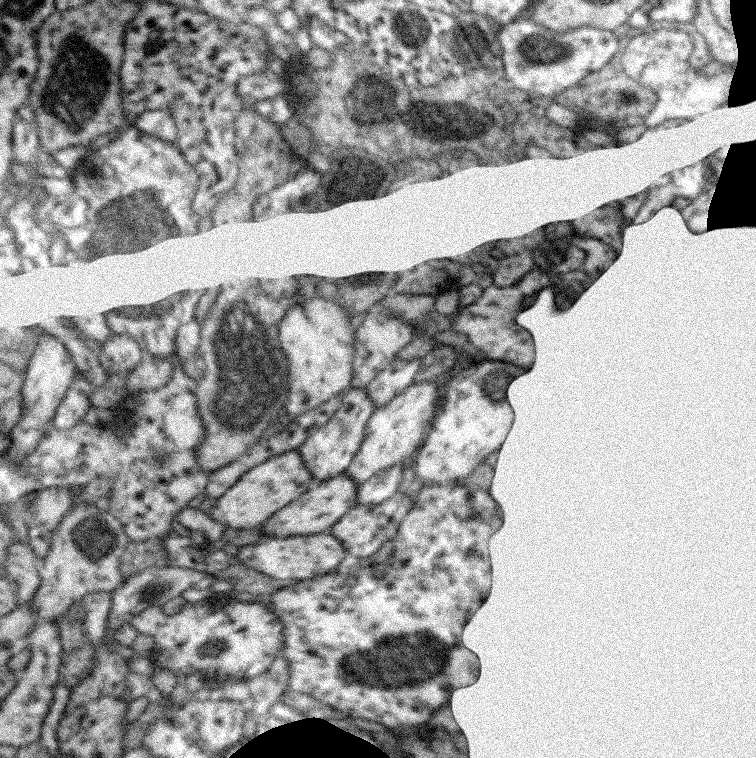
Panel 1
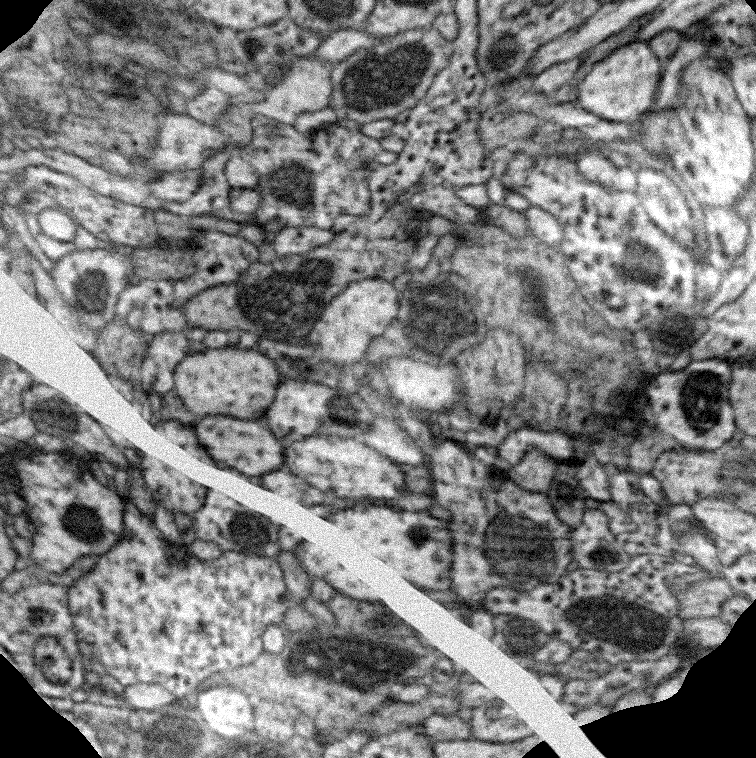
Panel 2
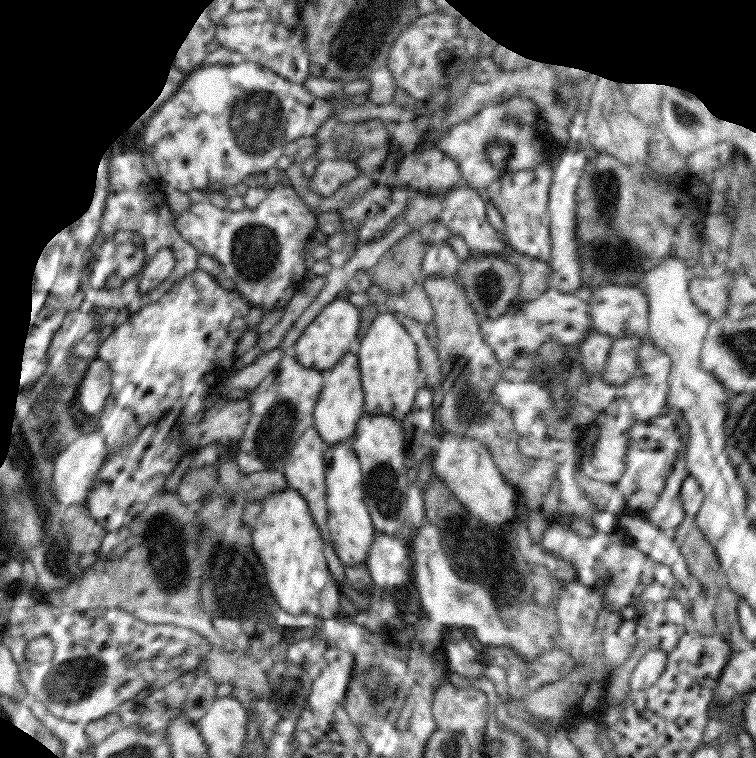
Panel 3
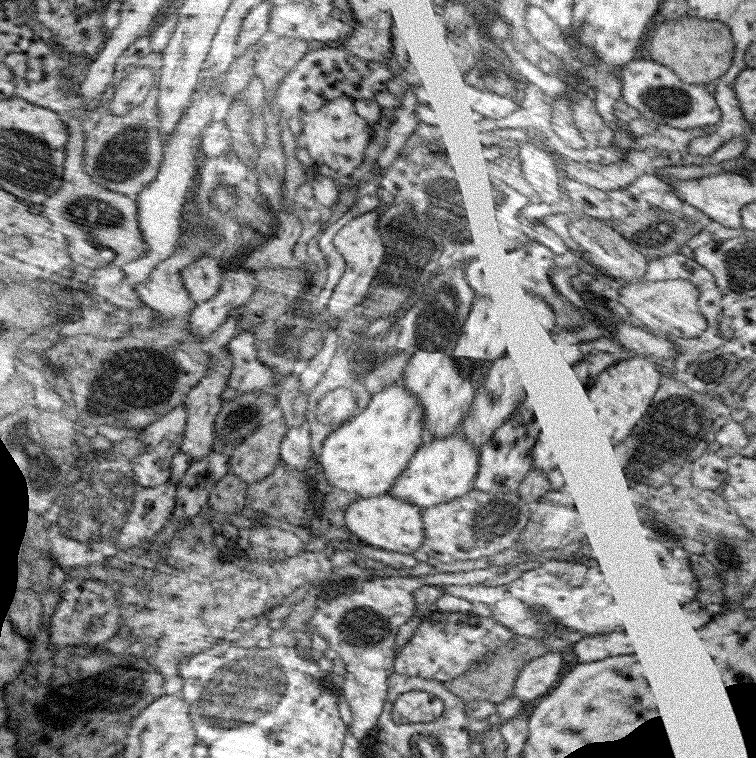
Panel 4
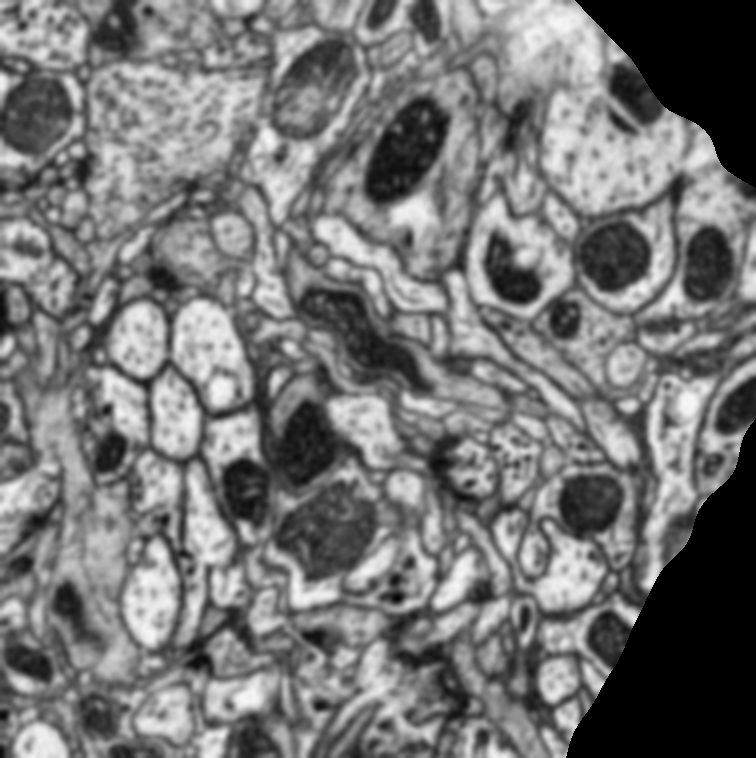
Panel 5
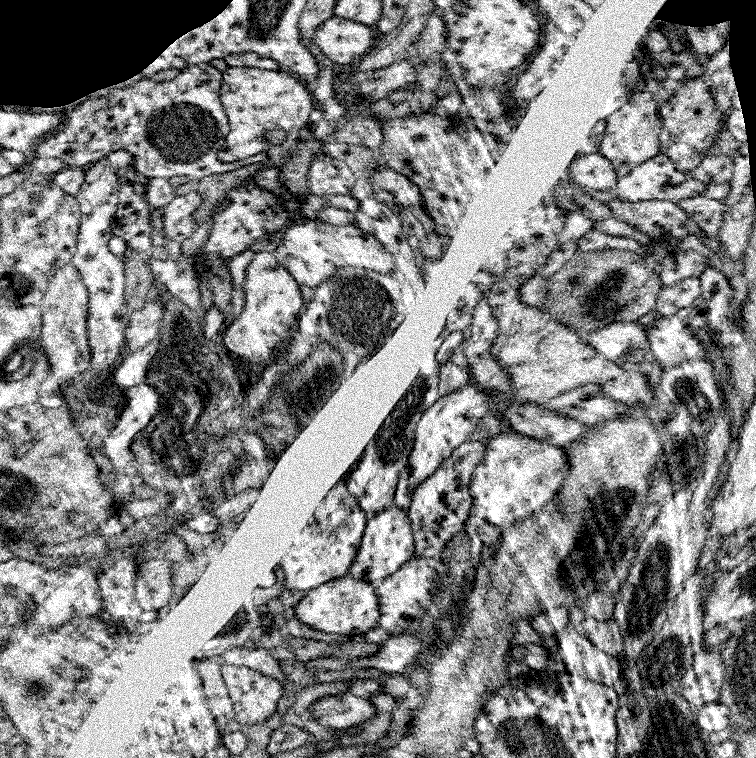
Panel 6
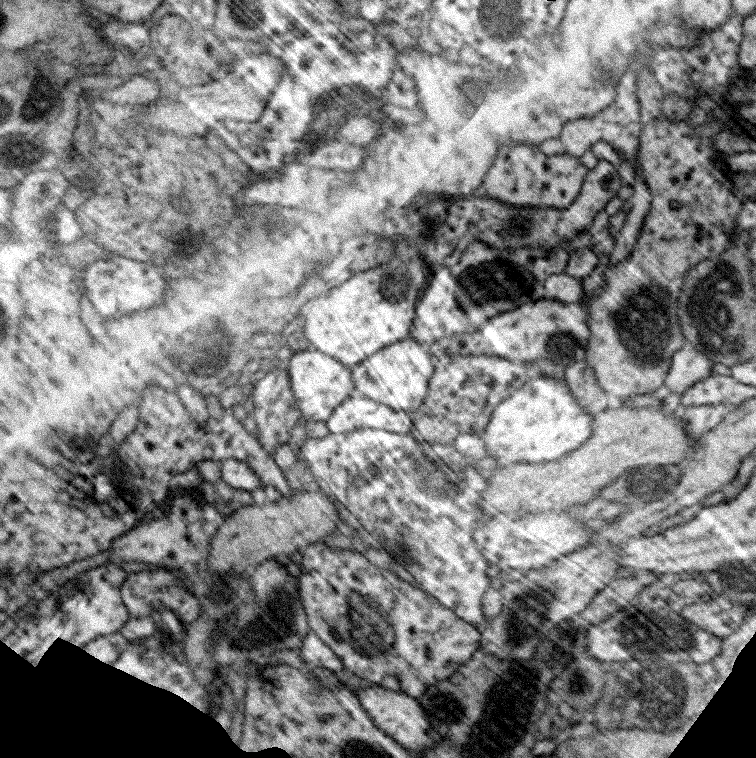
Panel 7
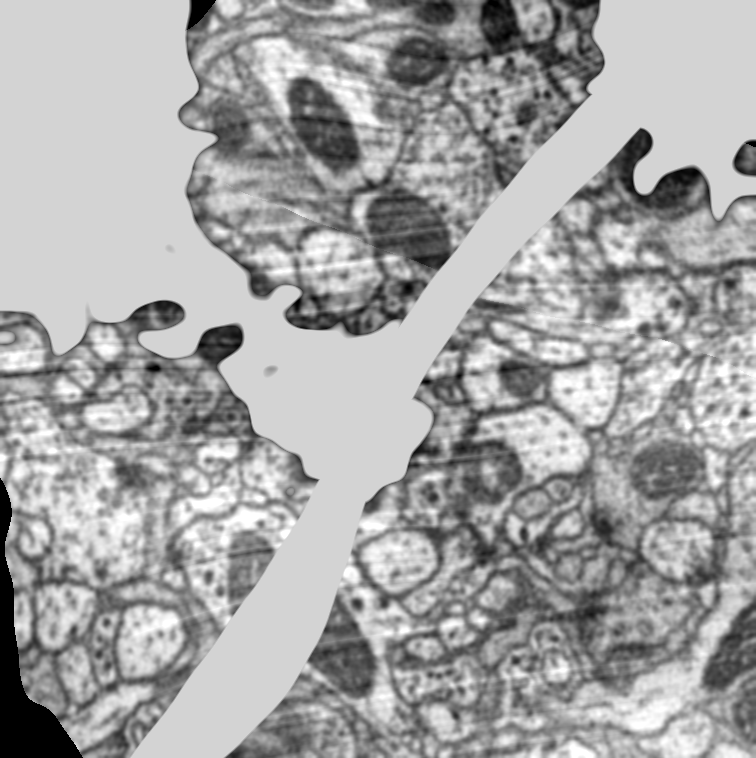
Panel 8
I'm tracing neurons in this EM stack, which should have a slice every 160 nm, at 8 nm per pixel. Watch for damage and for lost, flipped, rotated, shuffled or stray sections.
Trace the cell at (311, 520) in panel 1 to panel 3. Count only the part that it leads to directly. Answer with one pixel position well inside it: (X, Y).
(338, 408)

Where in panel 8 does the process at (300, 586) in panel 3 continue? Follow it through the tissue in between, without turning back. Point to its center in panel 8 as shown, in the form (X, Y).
(342, 271)

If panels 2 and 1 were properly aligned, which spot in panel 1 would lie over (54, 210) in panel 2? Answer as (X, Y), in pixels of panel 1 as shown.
(18, 493)

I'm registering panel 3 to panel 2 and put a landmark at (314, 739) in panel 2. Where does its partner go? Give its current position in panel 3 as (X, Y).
(86, 571)

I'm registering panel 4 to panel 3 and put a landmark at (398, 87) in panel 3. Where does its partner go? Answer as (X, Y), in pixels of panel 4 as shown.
(131, 623)

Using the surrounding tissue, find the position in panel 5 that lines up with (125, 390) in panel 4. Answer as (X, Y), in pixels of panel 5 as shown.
(397, 140)

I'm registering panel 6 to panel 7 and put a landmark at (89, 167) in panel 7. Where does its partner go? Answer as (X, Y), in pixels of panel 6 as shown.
(13, 512)

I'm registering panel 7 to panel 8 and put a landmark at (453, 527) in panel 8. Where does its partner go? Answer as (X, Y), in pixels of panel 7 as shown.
(431, 205)

